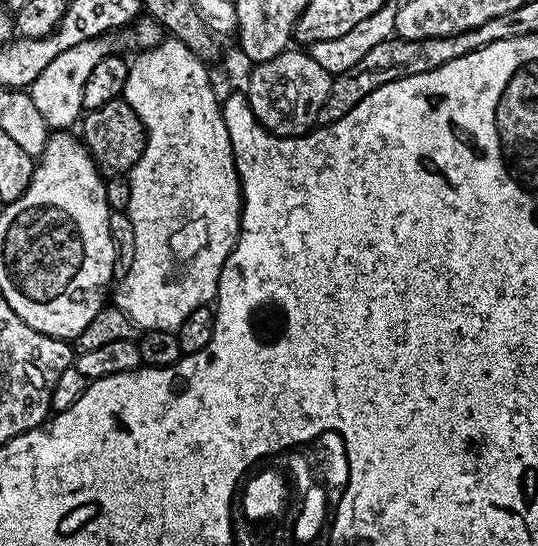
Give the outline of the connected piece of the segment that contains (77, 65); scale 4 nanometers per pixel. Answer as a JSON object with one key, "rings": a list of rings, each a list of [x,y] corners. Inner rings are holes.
{"rings":[[[138,18],[133,21],[128,30],[118,30],[108,36],[97,36],[94,40],[79,42],[79,46],[71,46],[71,50],[63,50],[63,54],[59,54],[59,58],[55,58],[55,62],[51,62],[51,66],[47,66],[47,70],[43,70],[39,78],[35,78],[35,82],[27,89],[29,96],[34,100],[36,109],[39,110],[50,129],[72,129],[83,112],[81,106],[83,86],[87,86],[87,78],[91,78],[91,70],[99,66],[101,59],[125,50],[121,48],[137,47],[137,50],[154,48],[156,44],[161,43],[162,39],[163,29],[156,20]]]}

